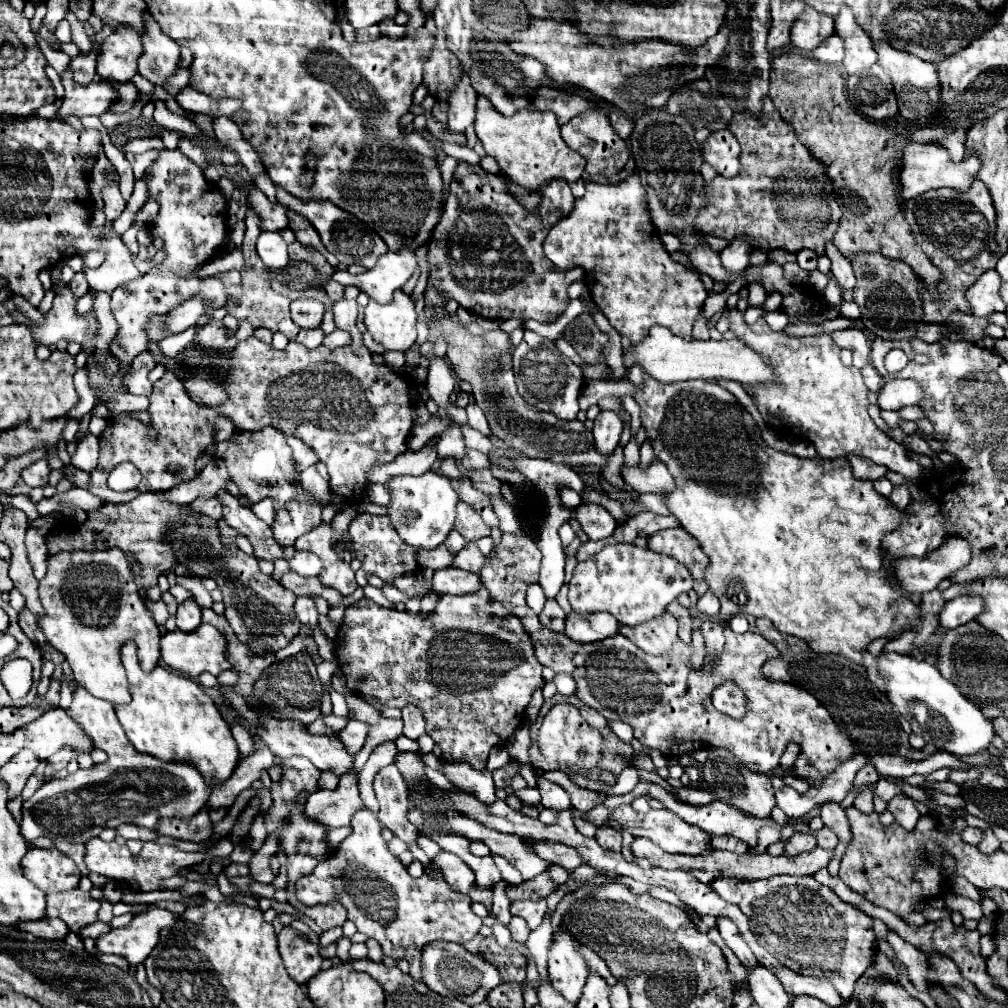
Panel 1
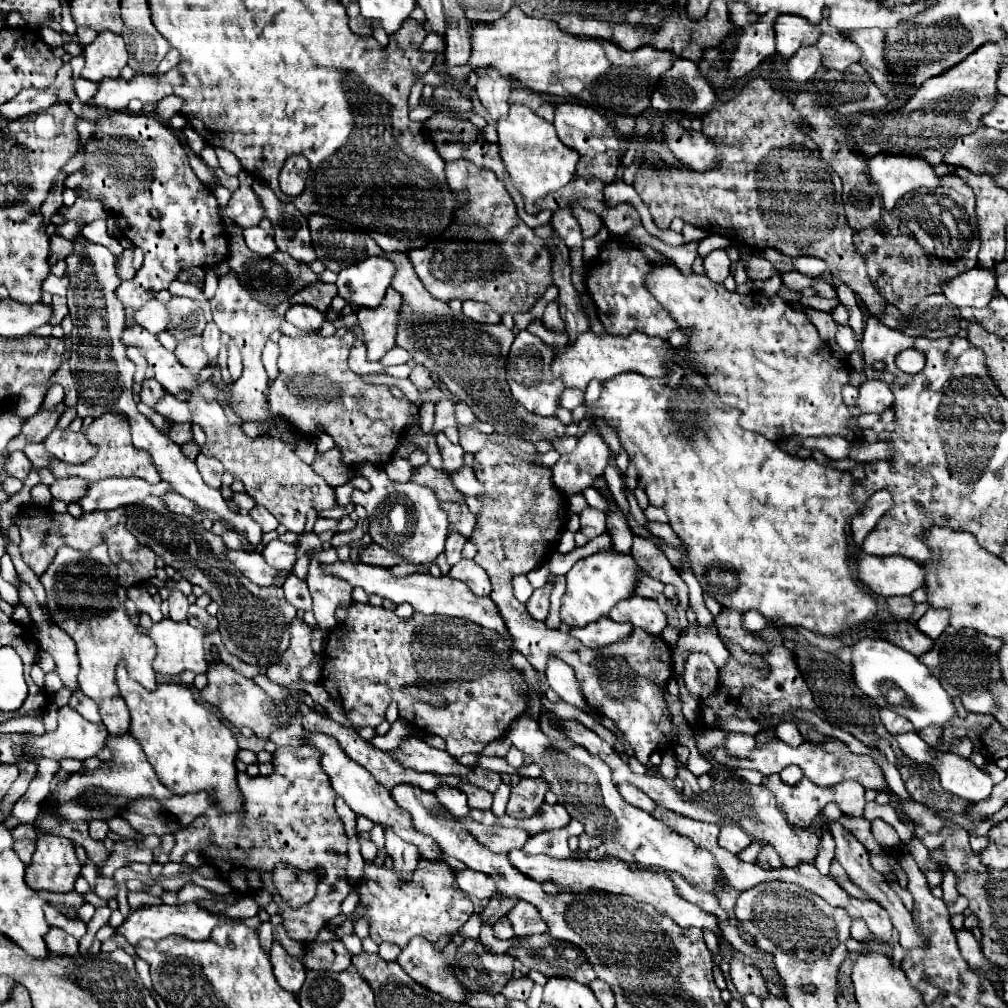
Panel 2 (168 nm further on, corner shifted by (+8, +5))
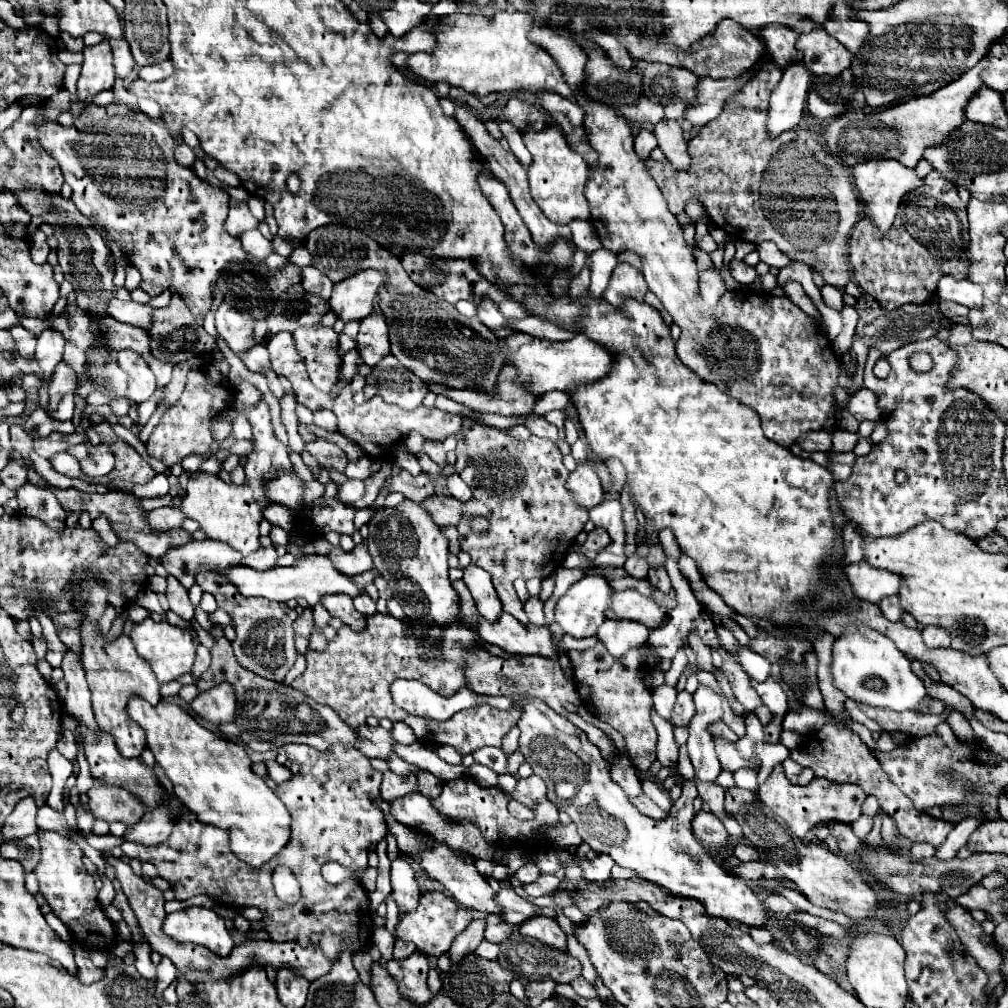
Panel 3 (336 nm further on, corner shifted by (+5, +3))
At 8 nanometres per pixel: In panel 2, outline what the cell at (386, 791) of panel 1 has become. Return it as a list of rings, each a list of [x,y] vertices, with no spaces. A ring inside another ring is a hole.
[[[384,831],[384,833],[386,833],[386,853],[394,861],[392,869],[398,875],[398,879],[406,883],[412,879],[412,873],[420,861],[420,855],[416,855],[416,847],[412,847],[410,843],[404,843],[402,839],[398,839],[398,835],[392,835],[392,831]]]

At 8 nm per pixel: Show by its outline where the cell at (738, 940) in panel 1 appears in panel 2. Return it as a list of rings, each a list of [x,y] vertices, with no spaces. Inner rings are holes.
[[[734,963],[734,965],[730,965],[730,977],[732,977],[734,987],[740,995],[752,993],[758,999],[768,997],[768,989],[764,985],[764,979],[760,977],[760,973],[754,967],[748,967],[744,963]]]

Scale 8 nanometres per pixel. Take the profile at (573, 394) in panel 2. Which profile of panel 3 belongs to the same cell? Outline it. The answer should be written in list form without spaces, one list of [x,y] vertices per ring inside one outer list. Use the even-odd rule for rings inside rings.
[[[551,391],[551,393],[545,393],[539,397],[541,401],[537,401],[535,405],[535,415],[545,415],[547,411],[563,411],[565,407],[571,405],[571,397],[567,393],[559,393],[559,391]]]

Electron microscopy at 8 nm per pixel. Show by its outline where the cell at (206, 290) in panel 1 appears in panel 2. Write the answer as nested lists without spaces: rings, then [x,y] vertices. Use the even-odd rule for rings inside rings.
[[[174,297],[166,303],[166,309],[170,313],[166,331],[176,339],[176,343],[186,341],[188,337],[194,335],[202,335],[206,319],[202,317],[202,309],[198,307],[196,301],[186,297]]]

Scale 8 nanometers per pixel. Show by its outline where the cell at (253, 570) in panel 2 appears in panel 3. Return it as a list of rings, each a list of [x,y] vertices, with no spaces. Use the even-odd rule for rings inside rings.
[[[205,539],[171,549],[165,553],[161,563],[185,589],[189,589],[195,583],[195,573],[231,569],[231,565],[239,565],[241,559],[243,555],[231,549],[227,543]]]

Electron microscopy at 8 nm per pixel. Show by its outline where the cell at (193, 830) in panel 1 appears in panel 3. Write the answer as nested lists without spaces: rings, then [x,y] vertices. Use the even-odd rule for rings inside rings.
[[[113,785],[93,787],[87,791],[87,797],[89,797],[89,807],[93,817],[103,819],[107,823],[119,821],[131,827],[137,825],[147,813],[143,801],[121,787],[113,787]]]

